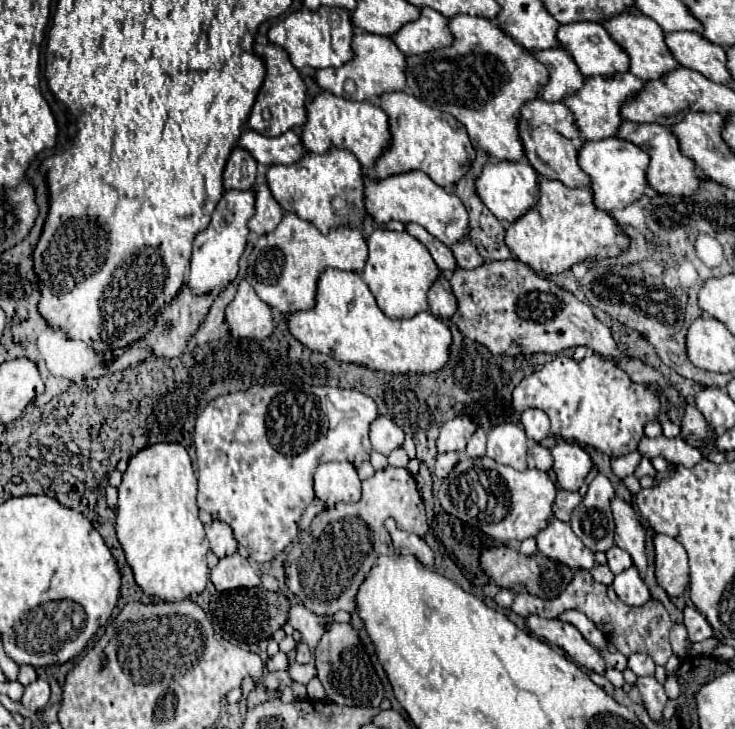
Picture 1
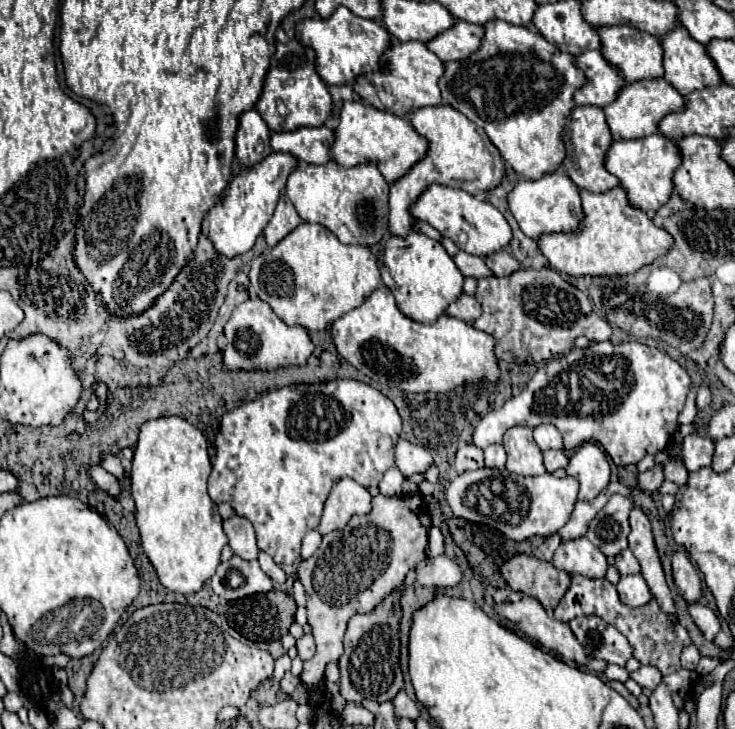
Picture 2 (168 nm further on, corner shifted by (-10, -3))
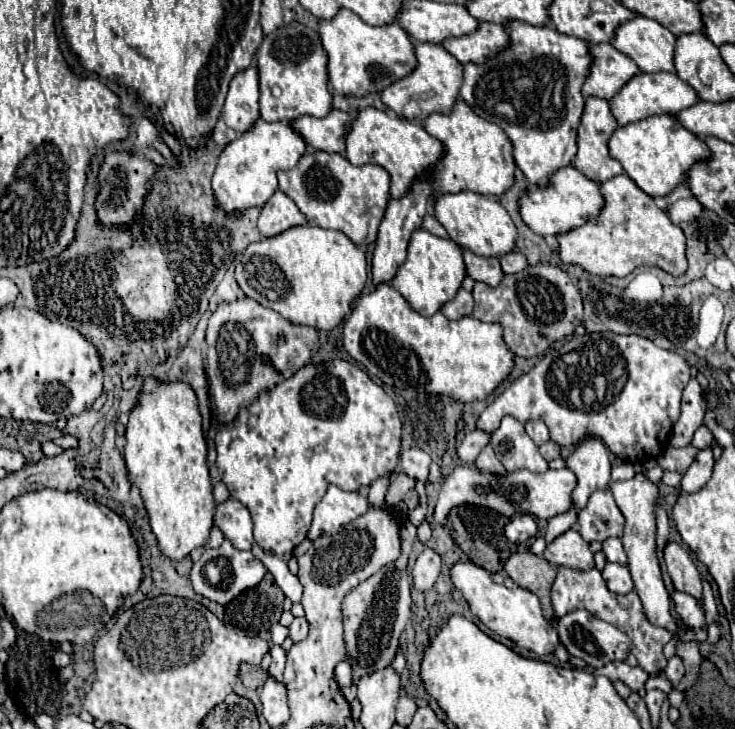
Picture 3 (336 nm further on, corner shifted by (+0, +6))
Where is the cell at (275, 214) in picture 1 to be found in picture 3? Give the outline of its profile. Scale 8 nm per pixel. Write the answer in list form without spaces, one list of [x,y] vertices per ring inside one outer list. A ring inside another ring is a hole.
[[[279,189],[273,193],[273,197],[265,203],[265,207],[261,209],[259,215],[259,231],[265,237],[273,237],[293,225],[303,225],[307,223],[305,217],[301,215],[301,211],[297,209],[297,205]]]

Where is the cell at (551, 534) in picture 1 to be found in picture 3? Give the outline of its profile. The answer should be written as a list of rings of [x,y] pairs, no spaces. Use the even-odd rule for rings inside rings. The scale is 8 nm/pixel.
[[[569,529],[561,537],[551,541],[543,557],[551,565],[565,565],[579,571],[589,571],[595,567],[589,543],[575,529]]]

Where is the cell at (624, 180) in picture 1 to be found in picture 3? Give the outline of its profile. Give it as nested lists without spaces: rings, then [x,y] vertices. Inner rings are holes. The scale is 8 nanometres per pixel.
[[[657,115],[617,127],[609,139],[609,155],[623,165],[623,171],[649,197],[665,197],[677,183],[685,179],[689,165],[709,157],[709,151],[705,149],[705,143],[687,131],[679,121],[675,121],[675,117]]]

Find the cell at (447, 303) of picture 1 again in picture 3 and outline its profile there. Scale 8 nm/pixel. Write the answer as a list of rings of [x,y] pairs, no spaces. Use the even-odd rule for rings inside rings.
[[[459,289],[457,295],[441,307],[441,311],[445,313],[445,317],[449,317],[449,319],[465,317],[465,315],[471,313],[471,309],[473,309],[473,297],[465,289]]]

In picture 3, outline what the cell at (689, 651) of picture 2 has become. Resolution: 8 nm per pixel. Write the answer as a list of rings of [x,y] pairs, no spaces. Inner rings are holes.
[[[673,655],[673,657],[669,659],[669,663],[667,663],[667,667],[665,667],[665,675],[667,675],[667,679],[673,683],[673,687],[681,681],[681,677],[685,675],[685,667],[683,667],[681,657]]]

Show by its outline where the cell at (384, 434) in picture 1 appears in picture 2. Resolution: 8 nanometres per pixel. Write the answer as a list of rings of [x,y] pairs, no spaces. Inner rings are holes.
[[[399,438],[397,442],[395,462],[405,478],[409,478],[411,474],[425,474],[433,466],[433,458],[423,446],[411,444],[403,438]]]

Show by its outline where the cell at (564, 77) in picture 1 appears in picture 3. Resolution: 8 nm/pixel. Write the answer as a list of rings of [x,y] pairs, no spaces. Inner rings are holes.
[[[609,43],[593,45],[589,53],[591,67],[581,87],[583,97],[595,95],[609,101],[625,85],[625,81],[629,81],[629,77],[639,73],[637,65],[633,65],[633,61],[629,61],[623,53],[617,53],[617,49]]]

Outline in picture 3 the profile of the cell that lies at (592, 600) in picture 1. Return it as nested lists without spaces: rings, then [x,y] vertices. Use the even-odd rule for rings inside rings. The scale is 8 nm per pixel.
[[[559,567],[557,569],[557,579],[551,587],[551,603],[555,609],[557,617],[563,617],[565,613],[573,611],[573,609],[587,609],[589,613],[593,613],[595,617],[601,617],[603,621],[617,625],[617,629],[621,629],[623,633],[629,635],[631,639],[631,653],[637,657],[639,667],[643,671],[649,671],[649,675],[655,675],[657,671],[663,671],[667,665],[667,657],[663,655],[663,647],[673,639],[673,633],[663,629],[663,627],[655,627],[649,623],[649,619],[643,613],[639,595],[635,591],[627,593],[627,595],[613,595],[601,573],[597,569],[591,571],[575,571],[569,567]]]

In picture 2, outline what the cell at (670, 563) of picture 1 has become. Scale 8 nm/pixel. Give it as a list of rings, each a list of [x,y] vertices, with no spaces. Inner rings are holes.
[[[677,550],[677,552],[673,552],[671,562],[673,562],[673,578],[675,578],[675,584],[681,592],[681,596],[689,604],[699,602],[699,598],[701,598],[701,578],[699,578],[695,566],[691,564],[689,556],[683,550]]]

